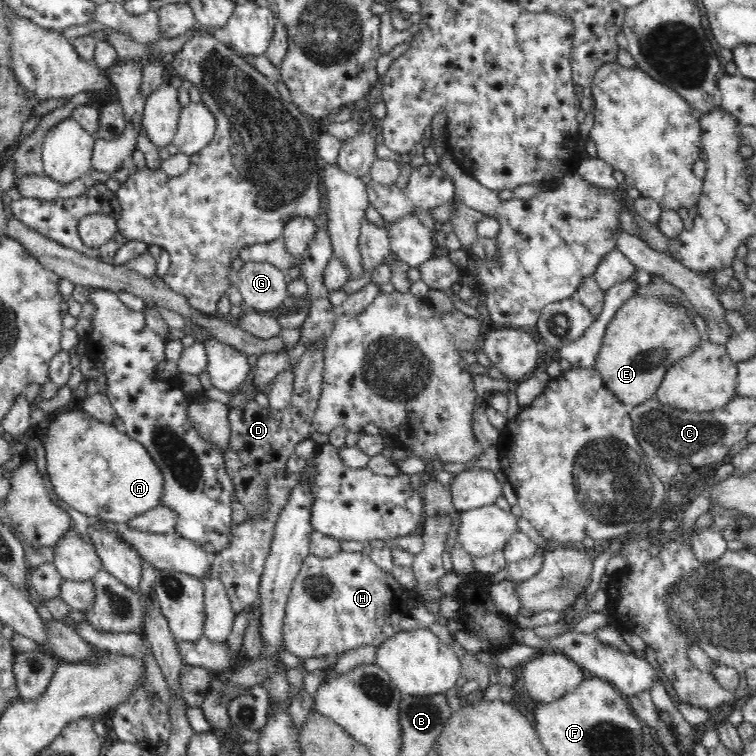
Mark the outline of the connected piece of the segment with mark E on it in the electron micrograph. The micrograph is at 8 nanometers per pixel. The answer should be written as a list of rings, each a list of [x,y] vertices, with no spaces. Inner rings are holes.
[[[634,294],[622,304],[619,312],[616,312],[614,319],[608,324],[602,348],[593,367],[602,377],[605,387],[629,408],[654,399],[668,367],[688,356],[694,347],[701,343],[701,331],[692,323],[686,309],[681,304],[674,304],[663,298]]]

